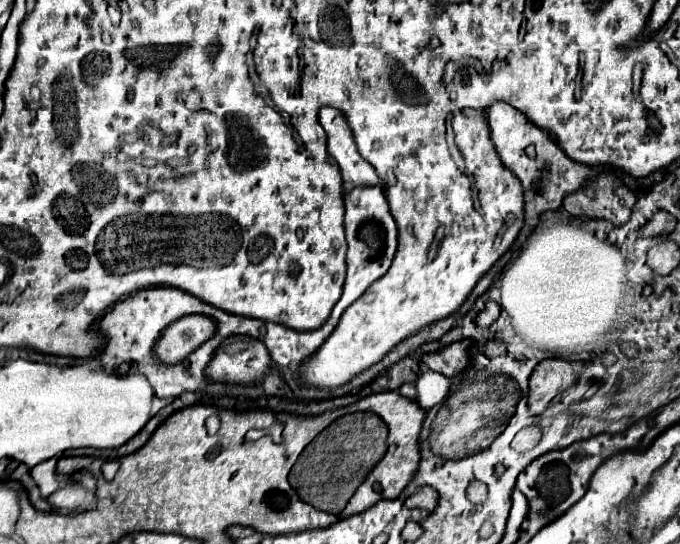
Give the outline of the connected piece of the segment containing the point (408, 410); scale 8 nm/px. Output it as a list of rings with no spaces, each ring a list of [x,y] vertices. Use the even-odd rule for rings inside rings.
[[[396,390],[374,394],[374,408],[384,418],[384,422],[388,426],[388,450],[386,450],[384,458],[376,464],[376,470],[372,470],[372,474],[368,474],[368,478],[360,484],[360,490],[354,494],[352,502],[346,506],[346,510],[340,512],[338,518],[352,516],[358,510],[376,504],[378,500],[398,498],[398,494],[412,480],[412,476],[418,468],[418,462],[420,462],[418,434],[420,434],[420,428],[422,428],[422,422],[424,422],[424,410],[418,404],[414,404],[414,400],[400,396]]]

